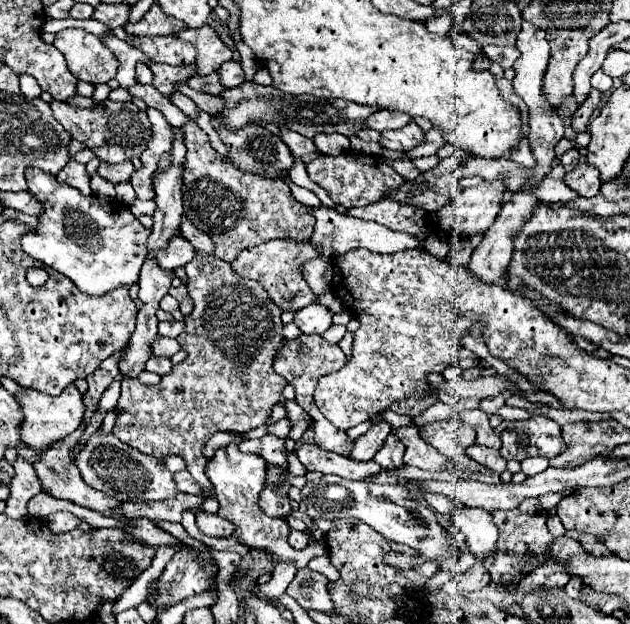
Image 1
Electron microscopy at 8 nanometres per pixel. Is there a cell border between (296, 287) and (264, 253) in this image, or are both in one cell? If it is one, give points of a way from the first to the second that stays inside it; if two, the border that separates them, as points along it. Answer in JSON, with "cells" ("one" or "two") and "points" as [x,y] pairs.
{"cells":"one","points":[[296,281]]}

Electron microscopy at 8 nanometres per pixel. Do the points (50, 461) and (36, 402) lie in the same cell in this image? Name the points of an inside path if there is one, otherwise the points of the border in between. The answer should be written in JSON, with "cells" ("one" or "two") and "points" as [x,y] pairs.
{"cells":"two","points":[[40,457],[45,450],[51,449],[51,446],[62,442],[67,436],[78,430],[85,420]]}

